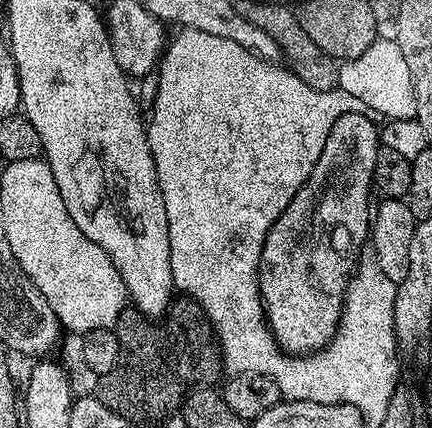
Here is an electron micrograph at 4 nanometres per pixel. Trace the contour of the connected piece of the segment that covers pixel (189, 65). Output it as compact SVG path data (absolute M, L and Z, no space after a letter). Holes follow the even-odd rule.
M182 28L177 38L168 42L167 48L164 50L163 56L159 62L159 72L157 77L157 98L153 101L153 118L148 118L147 132L149 134L149 146L151 147L151 155L155 159L161 158L163 153L167 154L167 167L171 176L176 177L171 180L165 191L167 207L167 219L169 220L169 250L171 251L171 271L173 272L173 287L178 294L184 295L188 300L197 297L197 300L205 304L209 310L209 316L213 317L213 321L219 321L219 329L223 329L223 339L227 343L233 345L237 343L237 337L227 337L227 333L235 333L237 327L233 327L233 311L231 305L237 301L237 297L241 295L241 299L249 299L249 309L251 315L255 317L255 323L261 325L261 313L258 313L258 303L256 290L253 289L253 270L243 269L243 265L255 265L257 263L257 255L249 251L249 245L241 245L241 239L237 237L241 233L241 221L243 215L247 217L251 209L251 205L273 205L275 201L279 201L279 205L285 205L285 201L289 200L290 193L297 189L303 180L307 180L311 175L311 171L315 167L315 163L319 163L319 155L323 155L323 143L327 143L327 135L331 135L331 123L335 123L335 119L339 119L339 115L344 113L364 113L366 112L365 104L360 99L355 99L355 95L347 95L347 91L341 88L335 89L316 89L311 87L303 79L299 79L297 74L288 68L280 69L277 65L268 65L260 56L254 55L250 50L244 49L239 43L235 43L231 39L223 39L219 35L207 35L207 31L199 31L198 29ZM201 261L209 263L209 267L197 267L197 263Z

